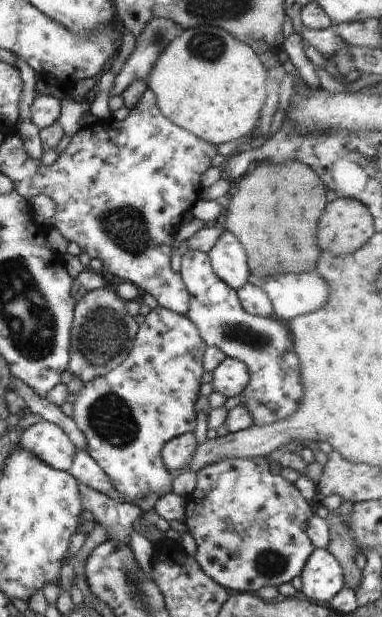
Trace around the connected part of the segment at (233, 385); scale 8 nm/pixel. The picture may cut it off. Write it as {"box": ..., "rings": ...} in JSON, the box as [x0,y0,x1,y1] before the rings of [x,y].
{"box":[212,358,250,397],"rings":[[[225,358],[213,371],[212,387],[223,397],[239,395],[246,388],[250,375],[246,365],[233,358]]]}

